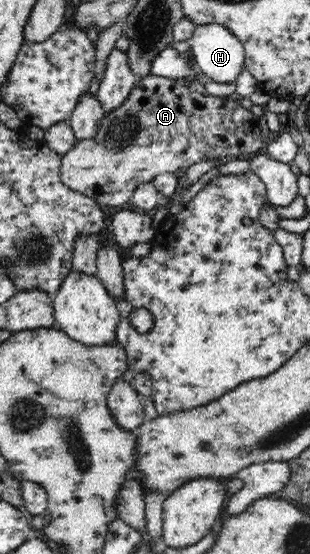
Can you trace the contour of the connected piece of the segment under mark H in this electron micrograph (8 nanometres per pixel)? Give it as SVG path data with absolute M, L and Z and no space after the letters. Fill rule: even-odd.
M217 24L196 27L188 43L195 64L211 81L233 85L245 70L243 44L224 27Z

